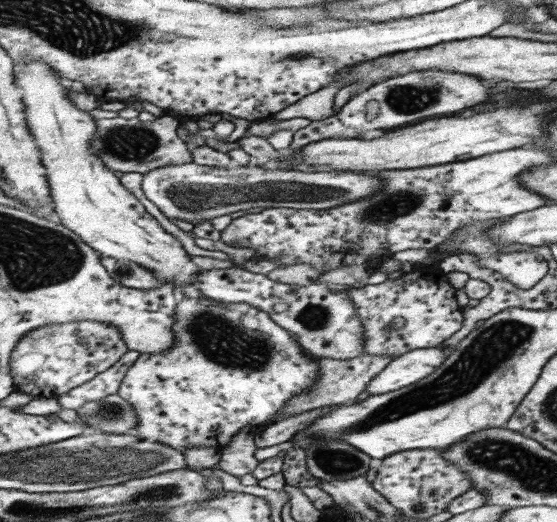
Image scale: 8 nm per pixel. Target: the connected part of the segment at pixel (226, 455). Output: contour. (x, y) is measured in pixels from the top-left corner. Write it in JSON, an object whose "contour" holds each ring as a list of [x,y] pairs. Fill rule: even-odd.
{"contour":[[[252,429],[238,433],[230,441],[228,447],[222,451],[222,461],[218,461],[216,467],[235,477],[242,477],[246,474],[252,474],[260,465],[256,459],[255,436],[251,433]]]}

